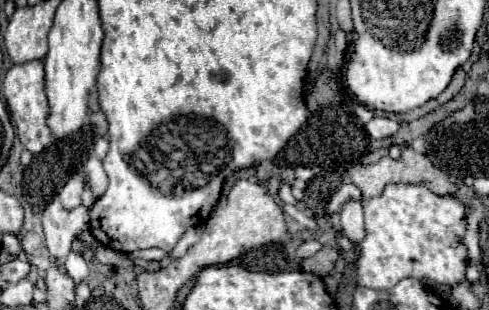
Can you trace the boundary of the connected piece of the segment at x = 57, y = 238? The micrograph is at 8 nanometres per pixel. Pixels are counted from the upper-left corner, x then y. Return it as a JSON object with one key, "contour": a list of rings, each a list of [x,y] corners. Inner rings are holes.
{"contour":[[[53,200],[41,212],[41,222],[53,262],[65,262],[75,234],[89,228],[89,210],[81,206],[81,210],[65,212],[61,202]]]}

